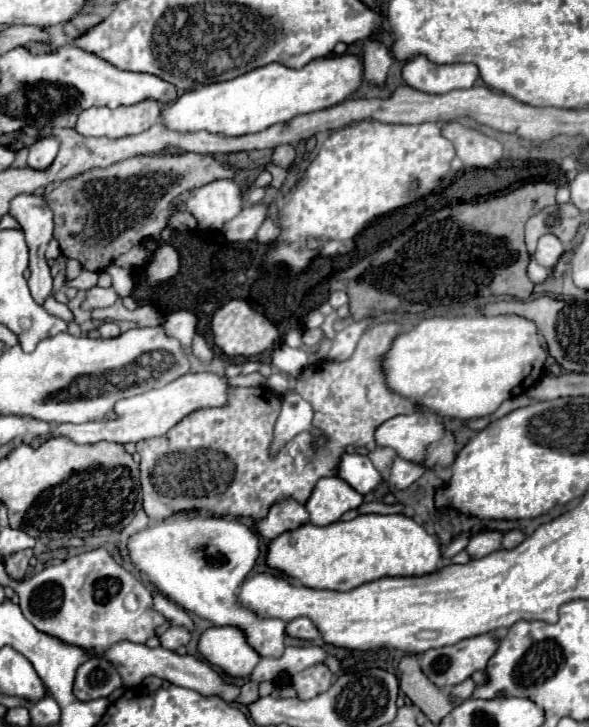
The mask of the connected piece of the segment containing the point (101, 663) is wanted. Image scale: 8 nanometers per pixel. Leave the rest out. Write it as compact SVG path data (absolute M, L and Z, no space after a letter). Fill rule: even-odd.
M87 660L79 666L73 692L77 700L87 702L101 696L109 696L115 688L121 686L121 676L107 660Z

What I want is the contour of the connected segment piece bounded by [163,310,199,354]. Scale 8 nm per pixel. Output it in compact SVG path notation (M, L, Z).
M179 310L175 314L171 314L167 320L165 320L165 332L173 338L179 340L179 344L183 346L183 350L187 350L187 354L191 354L191 344L193 344L193 336L197 334L197 314L193 312L185 312L185 310Z

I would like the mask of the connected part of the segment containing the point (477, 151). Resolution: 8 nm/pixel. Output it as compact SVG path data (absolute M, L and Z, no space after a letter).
M447 122L443 136L453 142L457 156L469 168L493 168L503 158L503 146L495 138L465 128L459 122Z

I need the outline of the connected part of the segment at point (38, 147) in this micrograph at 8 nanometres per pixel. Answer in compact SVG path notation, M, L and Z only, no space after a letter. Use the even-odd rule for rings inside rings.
M49 136L49 138L43 138L41 142L35 142L29 148L29 158L27 158L25 168L47 170L47 166L51 166L51 162L55 160L57 150L59 150L59 140L55 136Z

